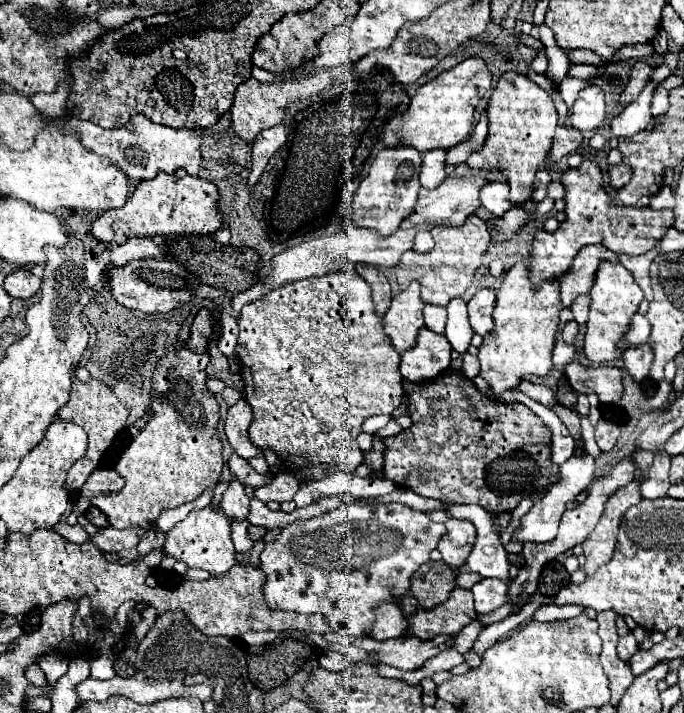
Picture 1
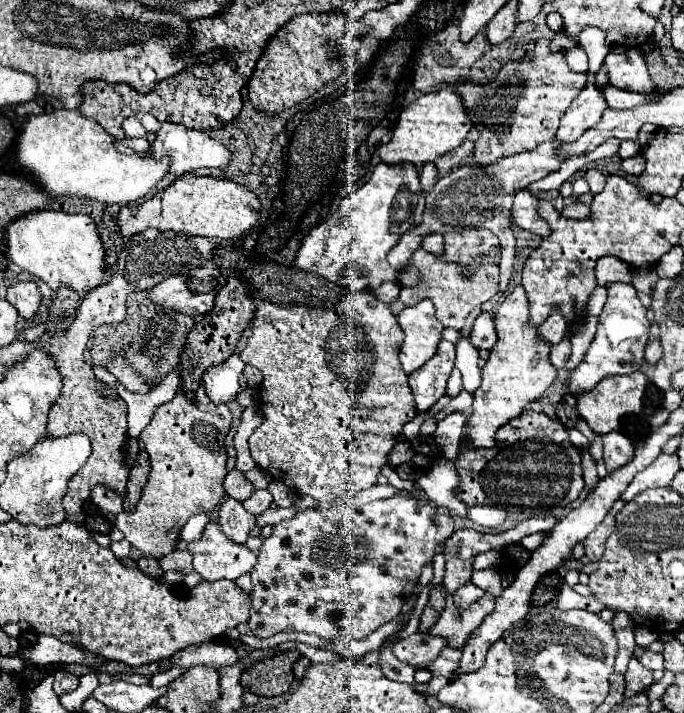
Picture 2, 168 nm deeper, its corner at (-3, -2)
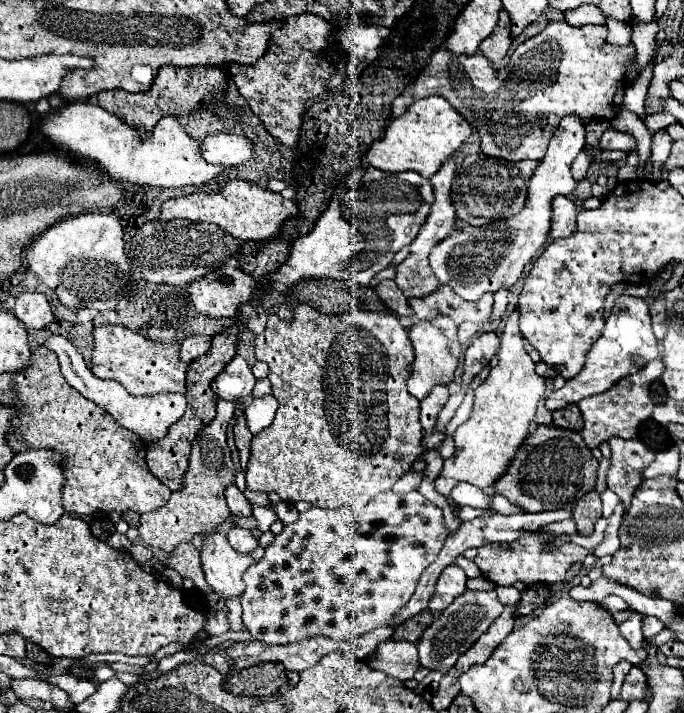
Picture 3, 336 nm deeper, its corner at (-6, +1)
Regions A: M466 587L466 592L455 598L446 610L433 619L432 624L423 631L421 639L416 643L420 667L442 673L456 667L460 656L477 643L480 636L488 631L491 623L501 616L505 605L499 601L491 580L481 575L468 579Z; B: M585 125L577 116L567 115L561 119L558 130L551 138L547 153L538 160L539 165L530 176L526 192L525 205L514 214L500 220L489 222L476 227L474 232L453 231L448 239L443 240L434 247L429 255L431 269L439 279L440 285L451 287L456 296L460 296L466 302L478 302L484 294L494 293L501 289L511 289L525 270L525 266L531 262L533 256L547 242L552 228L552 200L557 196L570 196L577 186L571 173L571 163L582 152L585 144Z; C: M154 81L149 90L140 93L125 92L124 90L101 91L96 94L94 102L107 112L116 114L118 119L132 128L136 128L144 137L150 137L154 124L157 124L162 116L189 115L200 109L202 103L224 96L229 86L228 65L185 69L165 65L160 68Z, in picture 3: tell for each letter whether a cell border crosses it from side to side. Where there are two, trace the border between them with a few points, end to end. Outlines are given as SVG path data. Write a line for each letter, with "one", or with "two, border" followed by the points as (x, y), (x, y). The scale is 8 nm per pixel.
A: two, border (494, 589), (480, 590), (467, 590)
B: one
C: one

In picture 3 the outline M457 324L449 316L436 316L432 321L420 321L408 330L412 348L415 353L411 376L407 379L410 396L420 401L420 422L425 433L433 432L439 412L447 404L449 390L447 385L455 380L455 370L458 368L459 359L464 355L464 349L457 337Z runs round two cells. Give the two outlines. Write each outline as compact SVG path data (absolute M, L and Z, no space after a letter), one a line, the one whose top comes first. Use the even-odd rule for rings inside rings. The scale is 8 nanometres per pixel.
M436 316L432 321L420 321L408 330L412 348L415 353L411 376L407 379L407 387L410 396L417 401L422 401L432 388L441 385L449 385L455 380L455 370L458 368L459 359L464 355L464 349L457 337L457 324L449 319L449 316Z
M438 384L438 386L432 388L432 392L426 398L420 401L420 422L425 433L433 432L439 412L447 404L449 396L447 385Z

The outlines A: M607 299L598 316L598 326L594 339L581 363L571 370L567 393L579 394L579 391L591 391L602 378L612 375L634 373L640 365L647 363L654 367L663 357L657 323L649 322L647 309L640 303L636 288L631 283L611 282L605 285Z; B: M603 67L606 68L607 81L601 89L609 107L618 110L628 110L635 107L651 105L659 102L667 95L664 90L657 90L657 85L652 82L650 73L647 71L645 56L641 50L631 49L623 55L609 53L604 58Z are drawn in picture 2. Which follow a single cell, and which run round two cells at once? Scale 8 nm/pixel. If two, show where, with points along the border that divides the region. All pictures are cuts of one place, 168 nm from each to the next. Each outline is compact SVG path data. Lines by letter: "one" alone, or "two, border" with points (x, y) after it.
A: two, border (651, 322), (648, 328), (647, 341), (642, 352), (645, 362)
B: two, border (608, 82), (627, 91), (644, 93), (652, 92), (656, 89)

